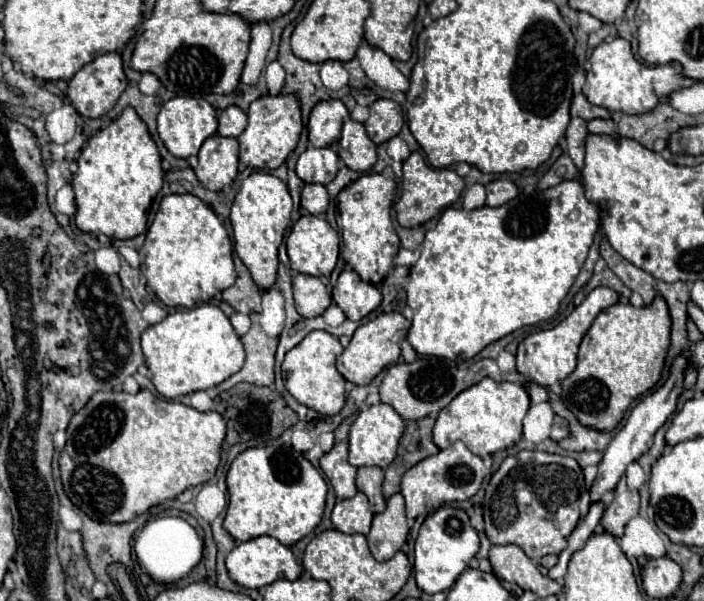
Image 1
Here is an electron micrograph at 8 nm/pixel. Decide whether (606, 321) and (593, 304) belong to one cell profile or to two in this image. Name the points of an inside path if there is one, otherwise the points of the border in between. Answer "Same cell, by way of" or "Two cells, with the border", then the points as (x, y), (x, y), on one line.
Two cells, with the border (561, 382), (576, 368), (580, 343), (588, 329), (592, 326), (594, 319), (604, 309), (619, 303), (621, 300)

